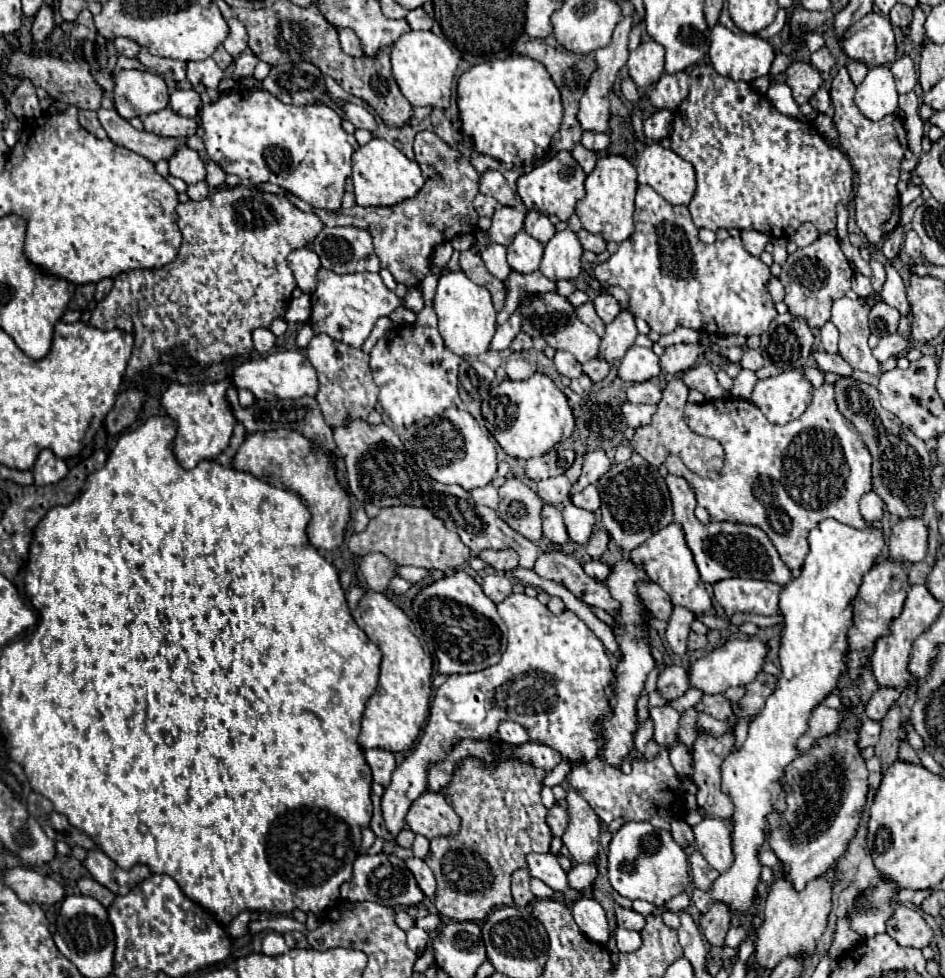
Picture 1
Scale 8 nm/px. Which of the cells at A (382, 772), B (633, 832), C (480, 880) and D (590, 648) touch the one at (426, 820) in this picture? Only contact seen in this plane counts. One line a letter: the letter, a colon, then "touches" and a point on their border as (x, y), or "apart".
A: apart
B: apart
C: touches (455, 813)
D: touches (411, 803)

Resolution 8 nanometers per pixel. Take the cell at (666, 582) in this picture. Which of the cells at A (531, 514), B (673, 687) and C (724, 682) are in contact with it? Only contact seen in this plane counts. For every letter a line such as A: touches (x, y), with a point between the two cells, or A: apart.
A: apart
B: apart
C: apart

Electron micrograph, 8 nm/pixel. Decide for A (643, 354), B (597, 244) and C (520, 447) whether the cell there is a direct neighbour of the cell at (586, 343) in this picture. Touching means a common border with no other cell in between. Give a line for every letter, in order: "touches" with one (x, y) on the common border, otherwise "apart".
A: apart
B: apart
C: apart

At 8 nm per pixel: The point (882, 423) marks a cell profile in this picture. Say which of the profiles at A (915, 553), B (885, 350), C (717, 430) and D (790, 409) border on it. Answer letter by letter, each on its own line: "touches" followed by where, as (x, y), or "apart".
A: touches (909, 517)
B: apart
C: touches (858, 432)
D: apart

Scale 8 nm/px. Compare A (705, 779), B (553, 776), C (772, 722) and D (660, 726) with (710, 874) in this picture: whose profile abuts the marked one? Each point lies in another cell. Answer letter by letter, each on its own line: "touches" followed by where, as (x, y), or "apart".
A: apart
B: apart
C: touches (707, 890)
D: apart

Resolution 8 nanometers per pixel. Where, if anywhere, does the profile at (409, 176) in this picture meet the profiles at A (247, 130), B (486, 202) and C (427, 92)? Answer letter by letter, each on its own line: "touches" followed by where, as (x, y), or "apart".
A: touches (351, 162)
B: apart
C: apart

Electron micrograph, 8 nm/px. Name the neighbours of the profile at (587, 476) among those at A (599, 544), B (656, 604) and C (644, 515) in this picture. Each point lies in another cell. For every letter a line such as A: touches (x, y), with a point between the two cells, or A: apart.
A: apart
B: apart
C: touches (603, 474)

